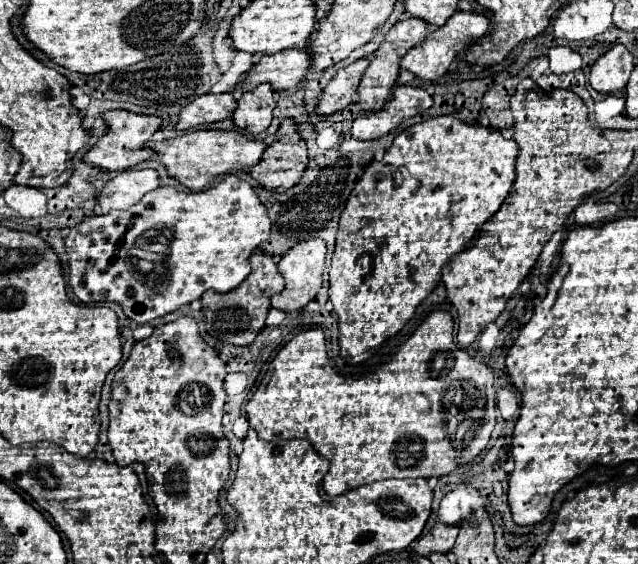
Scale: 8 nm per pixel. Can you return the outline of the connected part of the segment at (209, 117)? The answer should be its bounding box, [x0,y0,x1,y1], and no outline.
[175,93,237,129]

